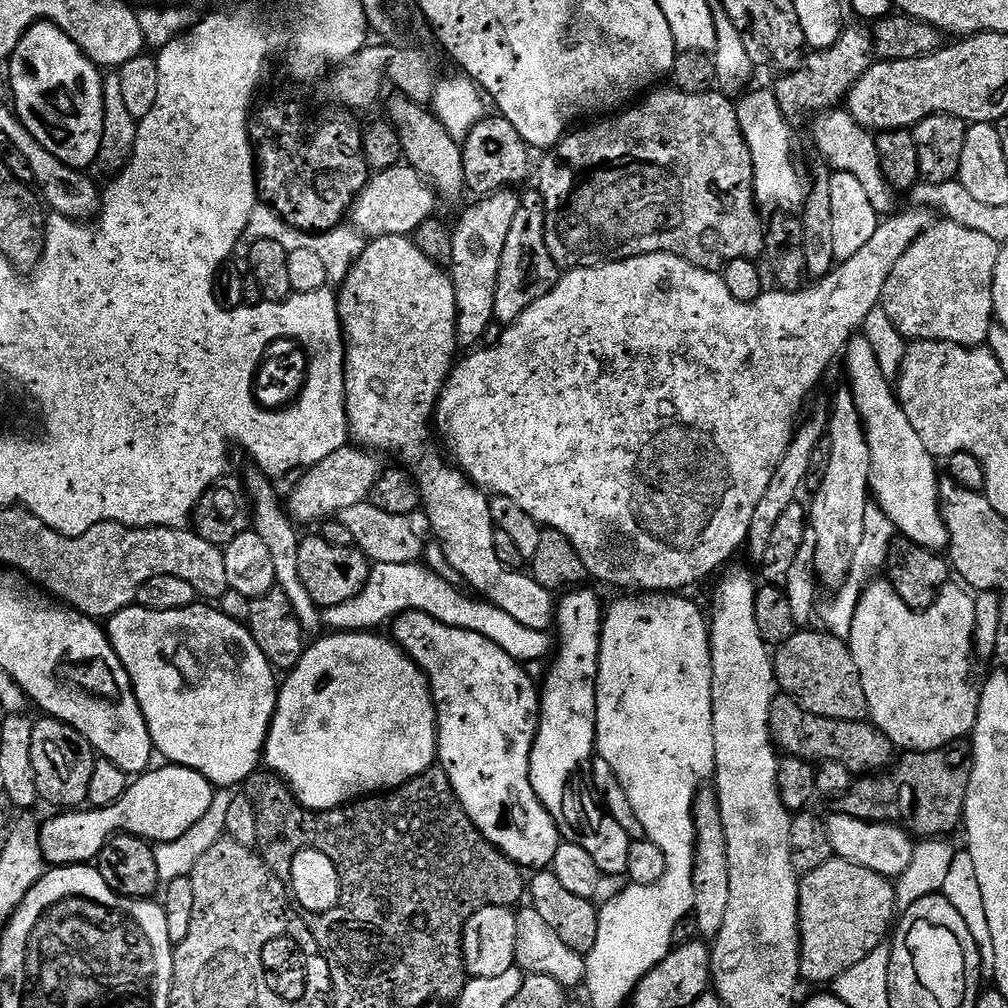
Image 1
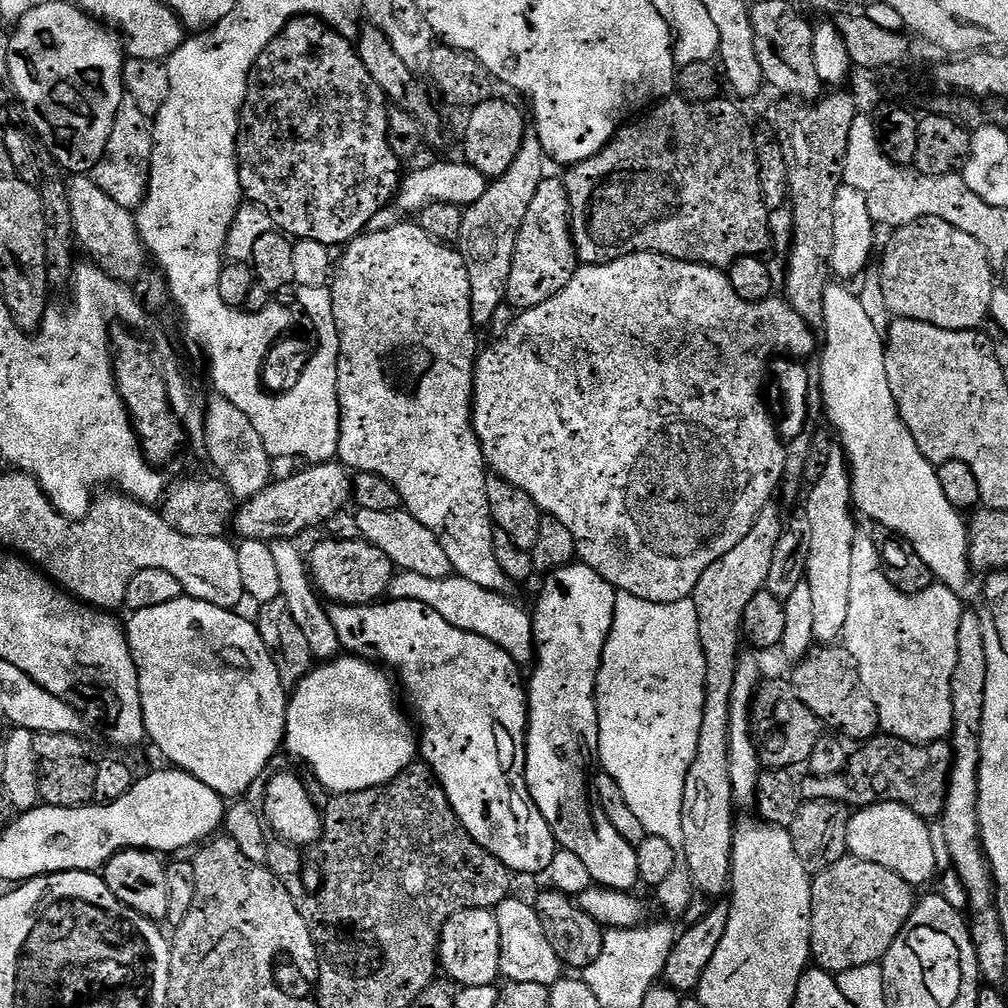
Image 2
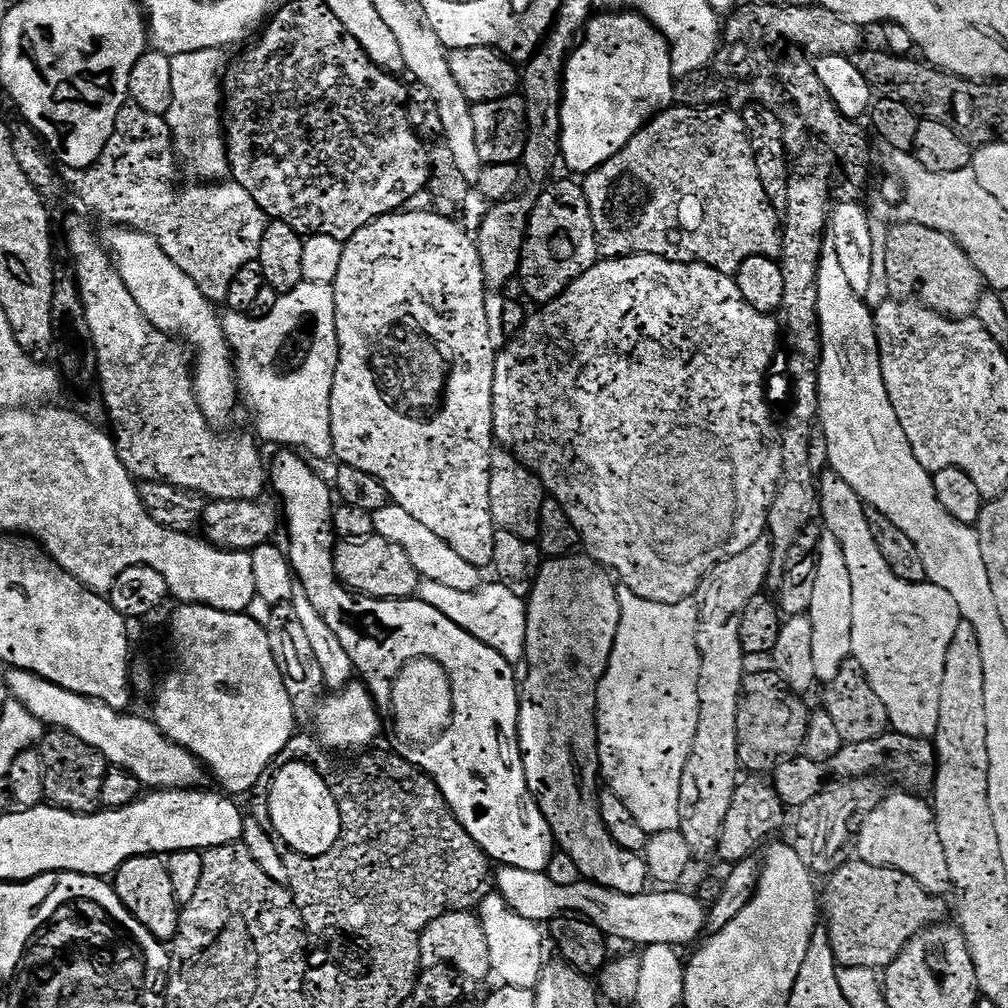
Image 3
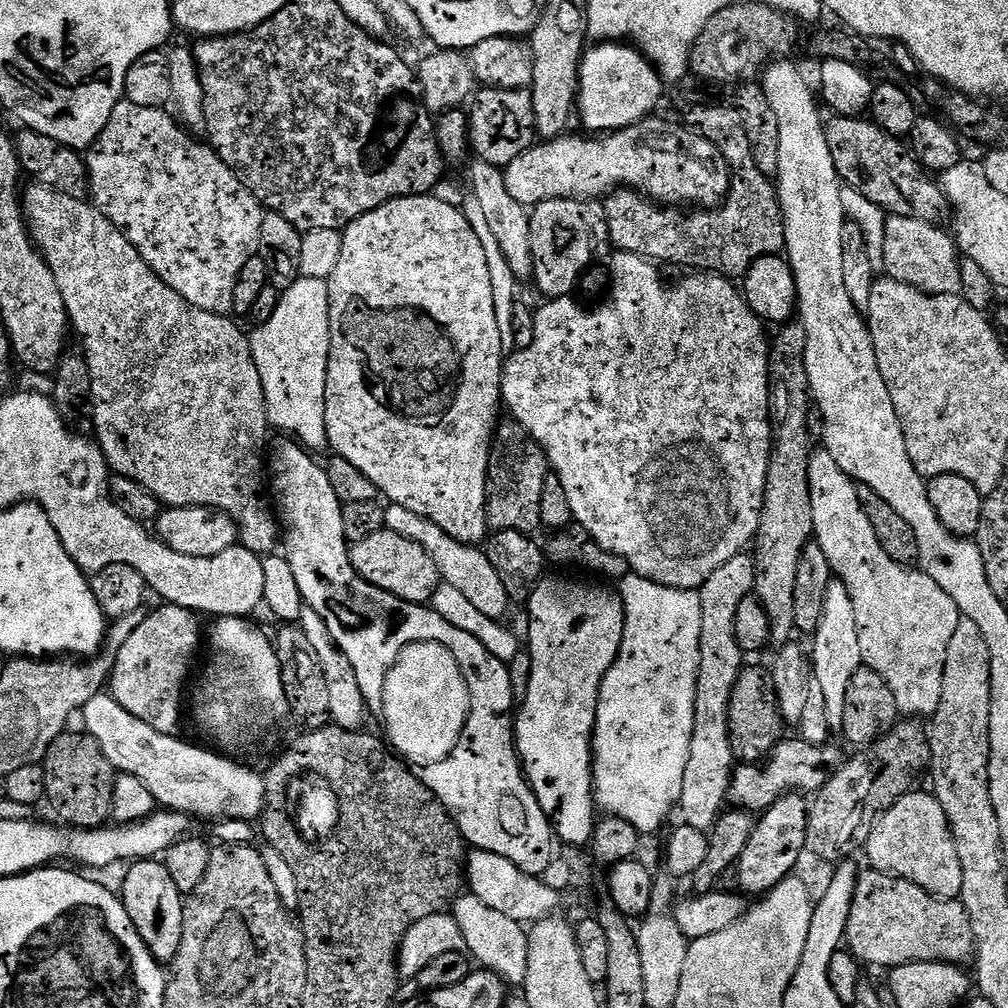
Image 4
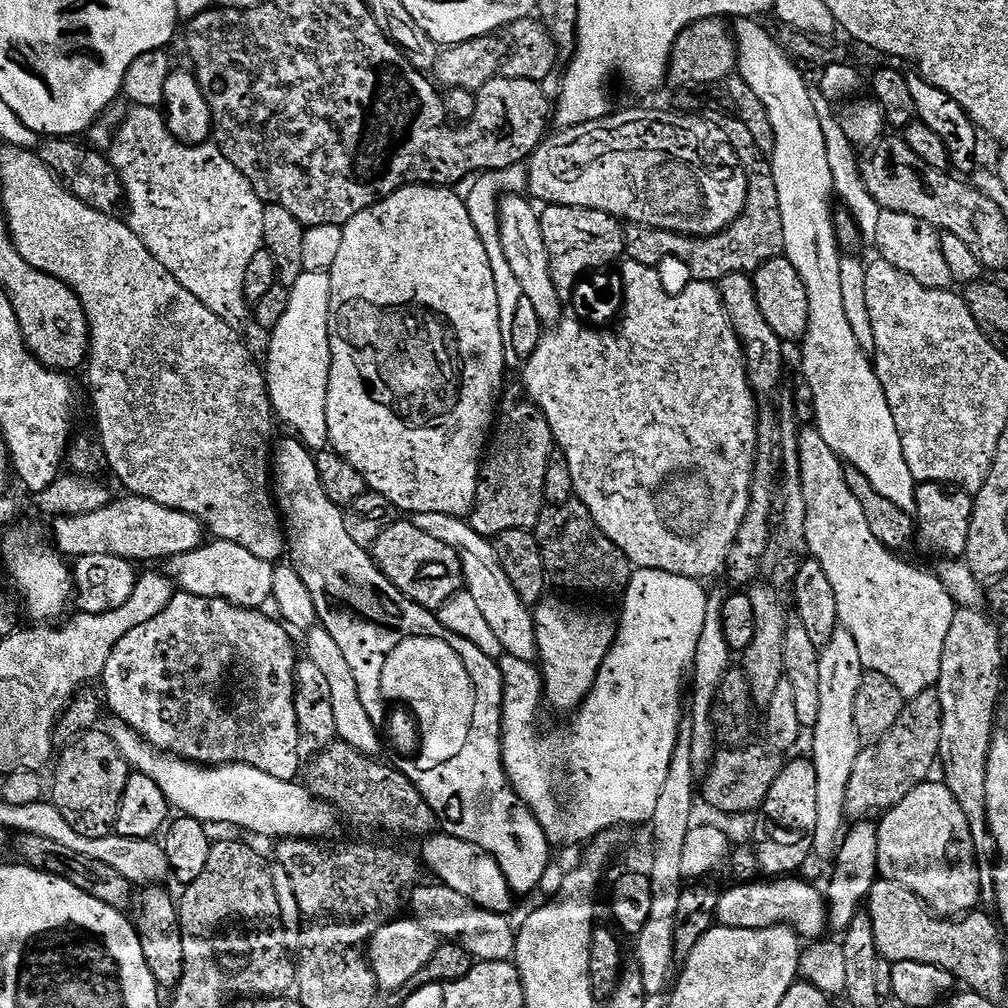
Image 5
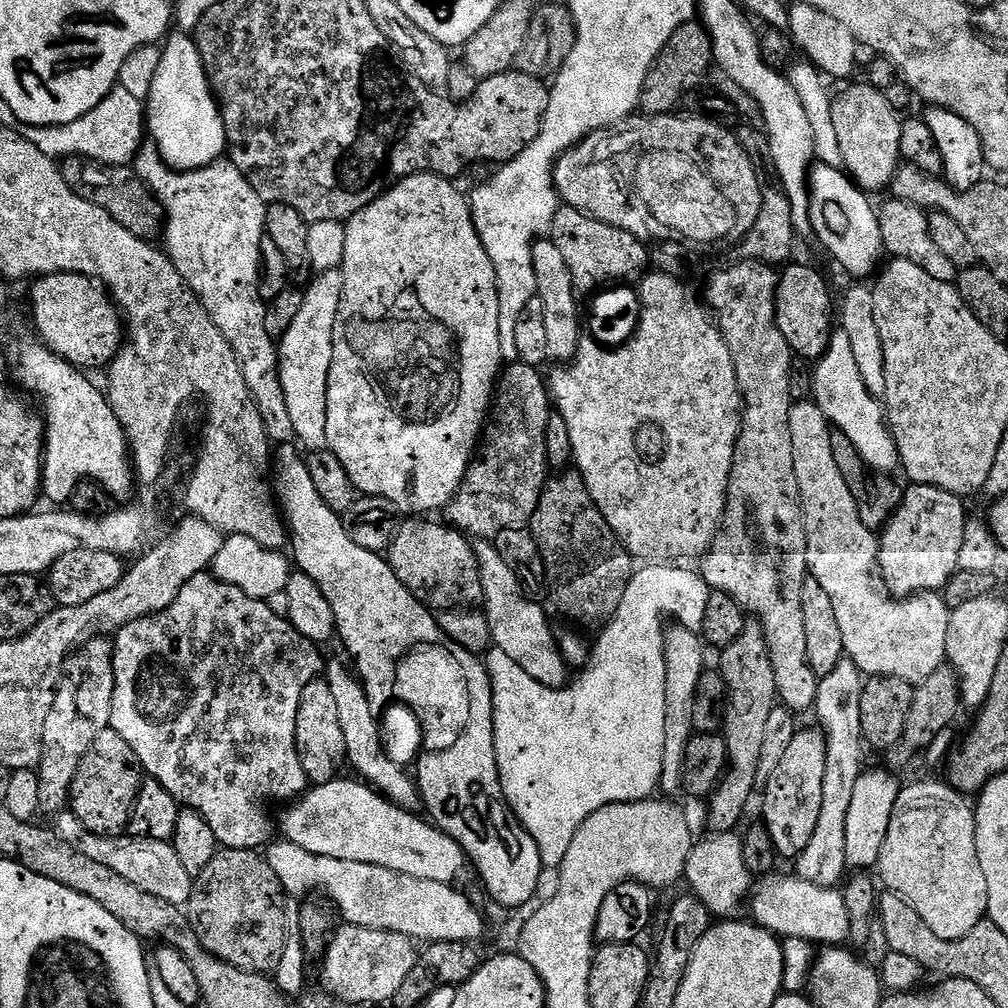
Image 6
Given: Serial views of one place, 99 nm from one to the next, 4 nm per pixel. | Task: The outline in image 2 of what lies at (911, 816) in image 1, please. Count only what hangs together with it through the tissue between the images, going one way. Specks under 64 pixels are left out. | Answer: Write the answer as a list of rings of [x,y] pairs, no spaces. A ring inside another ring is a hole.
[[[877,734],[857,748],[860,749],[849,755],[843,772],[829,776],[805,775],[805,780],[798,784],[801,801],[836,800],[852,810],[868,808],[871,804],[901,804],[929,822],[943,813],[953,762],[948,740],[915,744],[897,736]]]

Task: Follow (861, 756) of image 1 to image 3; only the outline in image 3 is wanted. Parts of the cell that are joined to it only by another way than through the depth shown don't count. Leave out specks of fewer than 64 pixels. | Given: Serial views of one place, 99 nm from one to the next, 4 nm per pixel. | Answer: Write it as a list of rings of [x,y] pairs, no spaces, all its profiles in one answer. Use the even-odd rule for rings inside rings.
[[[749,671],[742,682],[742,690],[738,698],[738,758],[741,769],[748,774],[764,774],[775,769],[781,760],[795,756],[804,747],[810,708],[803,704],[804,700],[788,688],[779,673]]]

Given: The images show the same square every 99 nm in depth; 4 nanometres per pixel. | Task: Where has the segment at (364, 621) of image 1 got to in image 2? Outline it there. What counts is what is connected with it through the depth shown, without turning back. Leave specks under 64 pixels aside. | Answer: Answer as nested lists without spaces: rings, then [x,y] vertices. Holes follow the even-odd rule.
[[[400,572],[392,577],[390,596],[394,600],[422,602],[438,610],[438,614],[442,614],[446,622],[463,632],[473,632],[482,638],[490,638],[490,642],[506,650],[506,654],[510,654],[512,661],[518,665],[528,666],[533,663],[536,642],[532,633],[532,616],[528,608],[519,608],[514,601],[507,600],[509,597],[503,592],[491,592],[482,586],[474,586],[474,582],[455,574],[444,580],[435,580],[422,578],[422,574]]]

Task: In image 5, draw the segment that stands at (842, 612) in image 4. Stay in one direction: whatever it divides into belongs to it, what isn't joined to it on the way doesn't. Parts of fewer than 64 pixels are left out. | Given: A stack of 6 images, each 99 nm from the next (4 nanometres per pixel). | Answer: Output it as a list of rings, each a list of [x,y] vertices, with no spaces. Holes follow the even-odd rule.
[[[843,626],[837,628],[834,638],[830,638],[830,642],[819,649],[819,653],[818,722],[810,729],[810,759],[818,774],[818,822],[814,826],[812,847],[817,857],[831,857],[837,851],[838,841],[846,828],[846,790],[850,786],[850,774],[854,774],[854,762],[858,762],[862,747],[858,726],[854,726],[854,698],[858,698],[858,686],[862,686],[866,669],[862,654],[858,654],[858,642],[854,642],[854,634]]]

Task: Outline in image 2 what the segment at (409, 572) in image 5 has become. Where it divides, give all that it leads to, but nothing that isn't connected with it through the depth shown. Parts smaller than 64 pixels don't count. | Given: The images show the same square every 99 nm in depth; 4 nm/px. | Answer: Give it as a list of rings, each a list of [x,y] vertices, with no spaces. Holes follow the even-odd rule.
[[[363,538],[324,541],[310,552],[310,575],[317,593],[332,604],[371,604],[389,595],[394,565],[378,546]]]

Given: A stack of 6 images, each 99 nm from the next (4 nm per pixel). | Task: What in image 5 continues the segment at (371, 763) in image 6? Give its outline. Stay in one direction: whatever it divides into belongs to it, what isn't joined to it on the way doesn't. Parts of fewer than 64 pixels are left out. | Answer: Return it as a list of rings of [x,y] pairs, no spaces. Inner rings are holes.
[[[317,626],[307,633],[306,640],[308,640],[307,659],[312,660],[314,666],[318,666],[318,670],[322,670],[327,684],[330,685],[330,702],[334,706],[334,726],[339,743],[354,746],[354,750],[367,756],[379,757],[380,740],[382,744],[381,729],[376,729],[370,709],[362,706],[362,698],[358,694],[358,682],[354,682],[354,670],[350,670],[346,657],[342,655],[342,649],[338,647],[338,642],[334,642],[334,638],[330,638],[330,634],[322,626]]]

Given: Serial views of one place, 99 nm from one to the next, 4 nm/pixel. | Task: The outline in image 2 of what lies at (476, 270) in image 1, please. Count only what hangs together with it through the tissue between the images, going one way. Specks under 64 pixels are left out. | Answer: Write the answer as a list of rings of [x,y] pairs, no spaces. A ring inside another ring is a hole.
[[[534,134],[525,135],[518,158],[510,162],[510,170],[495,177],[482,198],[463,209],[458,251],[464,255],[466,274],[470,274],[470,314],[473,325],[488,326],[494,310],[506,303],[518,230],[522,226],[522,218],[526,218],[526,210],[530,210],[530,201],[534,199],[538,186],[546,178],[544,164],[546,157],[542,142]]]

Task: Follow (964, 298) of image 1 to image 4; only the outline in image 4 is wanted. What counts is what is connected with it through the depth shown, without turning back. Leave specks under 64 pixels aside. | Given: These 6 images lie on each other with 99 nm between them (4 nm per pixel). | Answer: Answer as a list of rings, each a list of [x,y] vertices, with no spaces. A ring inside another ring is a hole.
[[[888,216],[883,267],[887,279],[914,286],[930,295],[954,295],[960,291],[961,258],[955,239],[940,226],[905,216]]]

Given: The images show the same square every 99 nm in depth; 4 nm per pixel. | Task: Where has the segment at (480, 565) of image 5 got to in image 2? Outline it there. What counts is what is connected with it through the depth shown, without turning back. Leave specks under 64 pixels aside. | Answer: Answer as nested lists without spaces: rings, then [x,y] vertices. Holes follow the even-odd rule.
[[[359,510],[356,517],[361,537],[378,546],[378,550],[382,550],[382,554],[386,554],[400,572],[422,574],[422,578],[435,580],[453,575],[450,558],[446,558],[446,550],[442,550],[436,535],[426,530],[426,526],[422,526],[422,522],[415,520],[409,512],[401,510],[382,514],[378,510]]]

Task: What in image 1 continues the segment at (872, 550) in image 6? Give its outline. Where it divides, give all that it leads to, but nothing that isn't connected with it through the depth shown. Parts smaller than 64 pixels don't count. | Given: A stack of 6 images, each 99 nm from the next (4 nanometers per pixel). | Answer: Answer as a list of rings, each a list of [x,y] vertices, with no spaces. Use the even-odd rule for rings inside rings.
[[[876,578],[865,588],[858,602],[858,610],[854,610],[854,622],[852,623],[850,634],[846,637],[846,643],[852,651],[854,662],[858,666],[858,674],[862,678],[862,690],[866,690],[868,716],[871,723],[875,724],[878,730],[882,730],[882,734],[886,734],[886,738],[890,738],[890,742],[897,749],[909,752],[929,752],[935,748],[945,748],[947,744],[953,744],[956,740],[965,739],[976,726],[978,706],[980,705],[980,688],[974,681],[968,680],[972,676],[972,660],[974,661],[972,643],[974,642],[974,606],[976,605],[976,596],[967,587],[961,586],[959,583],[956,583],[956,585],[955,583],[949,582],[945,584],[939,594],[936,595],[936,601],[930,607],[922,612],[915,612],[910,606],[906,606],[906,602],[902,602],[902,598],[892,589],[892,585],[888,583],[887,579]]]

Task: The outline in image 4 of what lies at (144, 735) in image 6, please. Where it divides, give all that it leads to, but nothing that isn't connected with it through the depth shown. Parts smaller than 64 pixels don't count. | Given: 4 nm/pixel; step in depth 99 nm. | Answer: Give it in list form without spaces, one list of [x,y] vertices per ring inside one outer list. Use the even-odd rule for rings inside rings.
[[[164,604],[157,612],[148,612],[144,621],[122,642],[122,650],[114,654],[110,694],[134,718],[142,718],[146,726],[154,726],[167,736],[175,736],[180,728],[180,707],[184,704],[184,683],[192,668],[196,651],[202,648],[201,617],[177,604]]]

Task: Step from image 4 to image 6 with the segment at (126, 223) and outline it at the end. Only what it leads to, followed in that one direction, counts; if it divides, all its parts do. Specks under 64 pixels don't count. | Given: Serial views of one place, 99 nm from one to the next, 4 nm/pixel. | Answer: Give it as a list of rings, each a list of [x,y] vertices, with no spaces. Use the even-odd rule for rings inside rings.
[[[144,142],[137,150],[134,171],[140,177],[140,181],[152,189],[160,202],[164,219],[163,251],[172,260],[178,274],[182,274],[189,290],[200,300],[201,306],[208,311],[214,326],[218,326],[226,342],[230,342],[240,363],[242,374],[246,378],[246,386],[250,386],[250,394],[258,406],[258,414],[262,414],[262,422],[266,426],[269,441],[276,446],[293,443],[296,440],[296,431],[294,421],[290,419],[290,410],[286,407],[286,396],[282,394],[278,344],[266,332],[264,317],[266,304],[260,299],[258,287],[262,271],[260,243],[266,235],[264,223],[268,213],[263,198],[254,190],[254,186],[250,186],[242,170],[238,170],[238,166],[234,166],[227,158],[218,159],[204,168],[177,172],[160,157],[160,151],[151,142]]]

